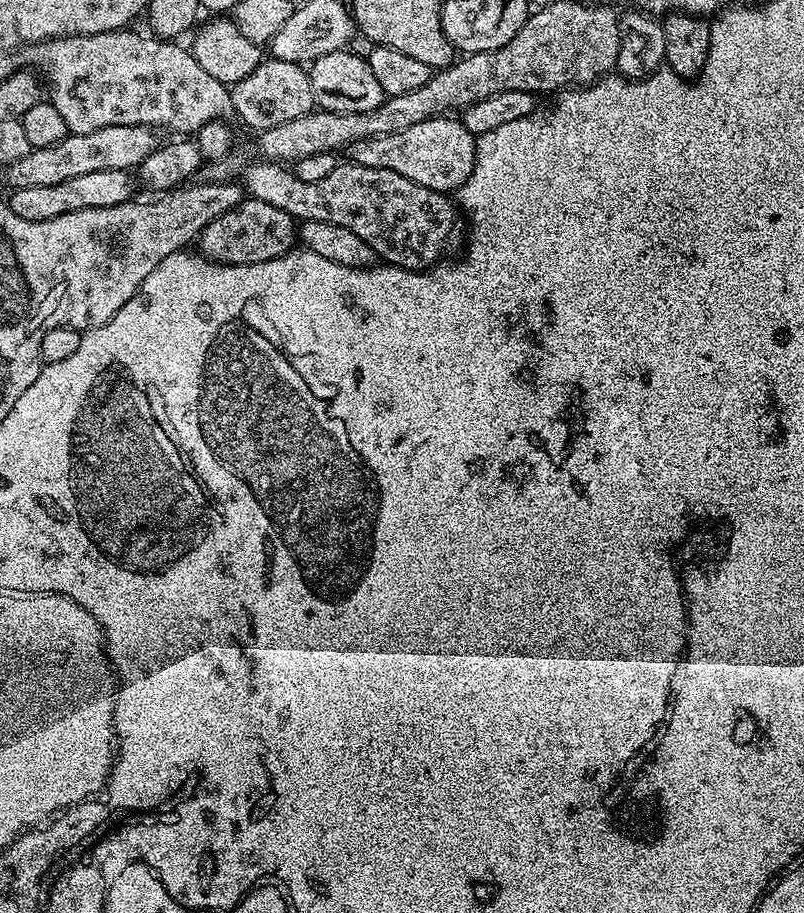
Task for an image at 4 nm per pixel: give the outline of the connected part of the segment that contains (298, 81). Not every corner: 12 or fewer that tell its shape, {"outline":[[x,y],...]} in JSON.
{"outline":[[261,59],[231,85],[235,119],[255,130],[314,108],[307,71]]}

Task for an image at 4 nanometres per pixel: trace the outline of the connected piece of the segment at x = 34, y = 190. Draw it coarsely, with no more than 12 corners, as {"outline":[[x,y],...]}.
{"outline":[[122,170],[22,186],[6,203],[26,222],[133,199]]}

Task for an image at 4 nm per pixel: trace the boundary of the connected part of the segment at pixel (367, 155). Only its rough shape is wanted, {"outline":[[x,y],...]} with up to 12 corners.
{"outline":[[459,119],[348,145],[355,163],[432,192],[472,176],[478,140]]}

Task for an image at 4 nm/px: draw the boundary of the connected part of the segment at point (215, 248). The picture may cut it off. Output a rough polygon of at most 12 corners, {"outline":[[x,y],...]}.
{"outline":[[245,198],[200,231],[214,264],[266,262],[293,251],[286,210]]}

